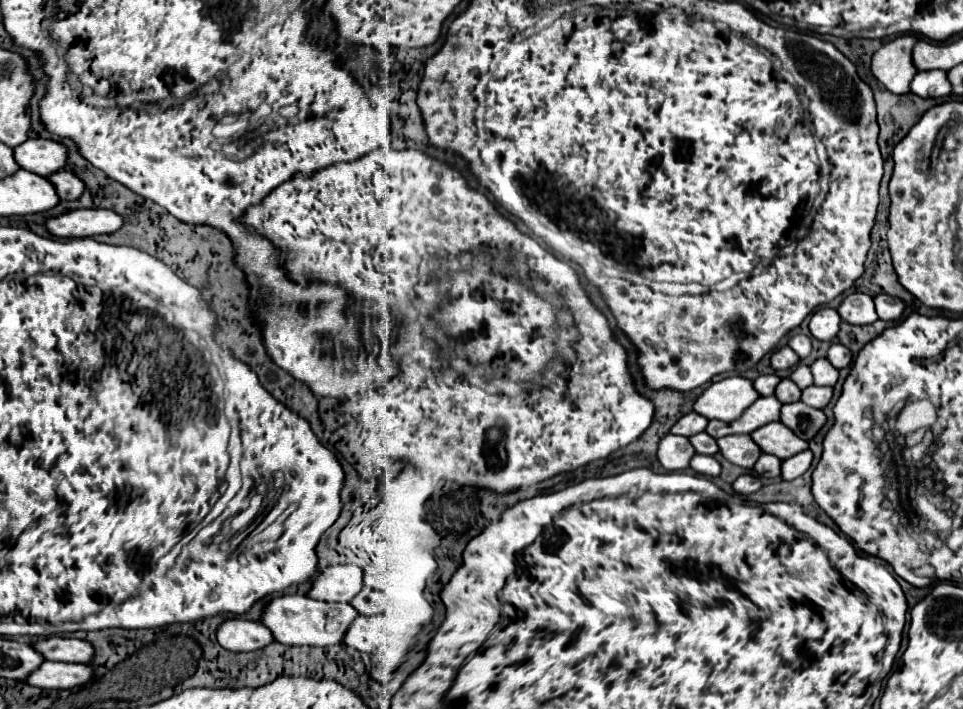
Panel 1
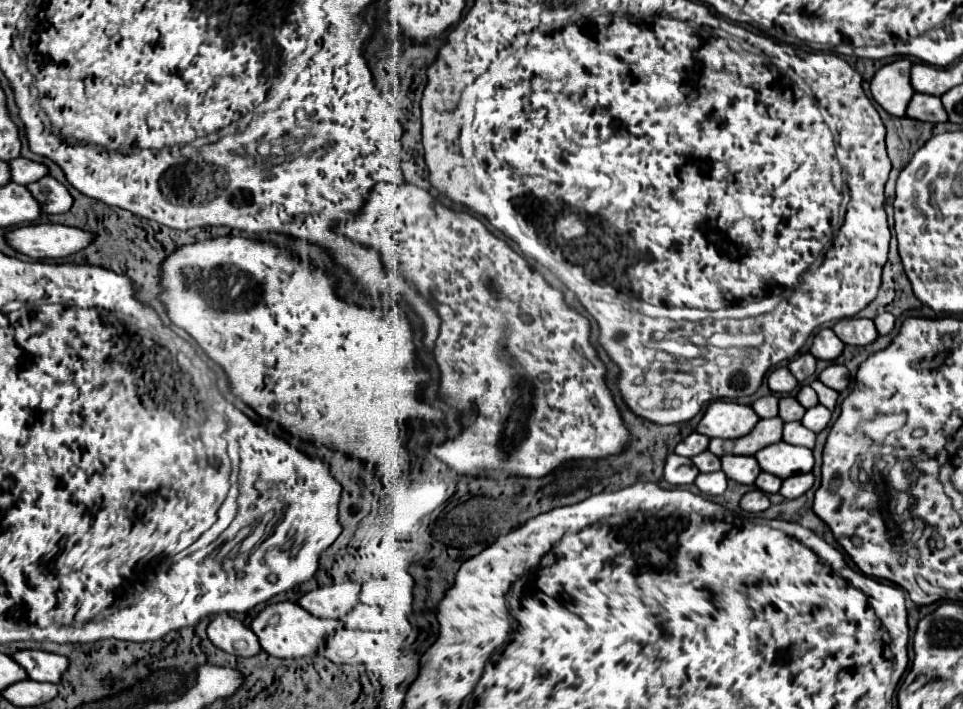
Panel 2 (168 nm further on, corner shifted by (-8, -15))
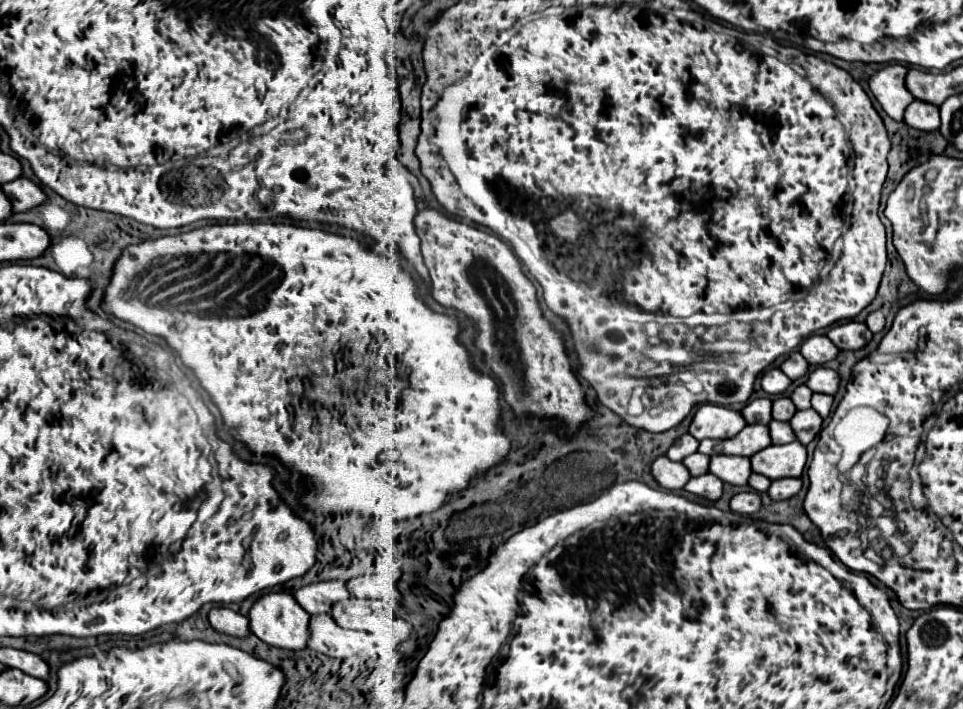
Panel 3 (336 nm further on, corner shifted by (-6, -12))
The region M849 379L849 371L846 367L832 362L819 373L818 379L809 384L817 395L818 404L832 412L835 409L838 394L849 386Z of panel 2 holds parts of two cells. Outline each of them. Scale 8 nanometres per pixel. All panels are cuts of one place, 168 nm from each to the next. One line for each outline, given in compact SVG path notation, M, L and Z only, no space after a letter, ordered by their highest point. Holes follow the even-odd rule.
M834 362L819 373L818 379L823 382L823 385L832 389L832 391L837 391L838 394L844 391L850 384L849 371L844 365L838 365L838 363Z
M819 379L813 380L809 384L817 395L818 404L827 407L827 409L832 412L835 409L836 401L838 400L837 391L832 391L832 389L823 385L823 382L819 381Z

